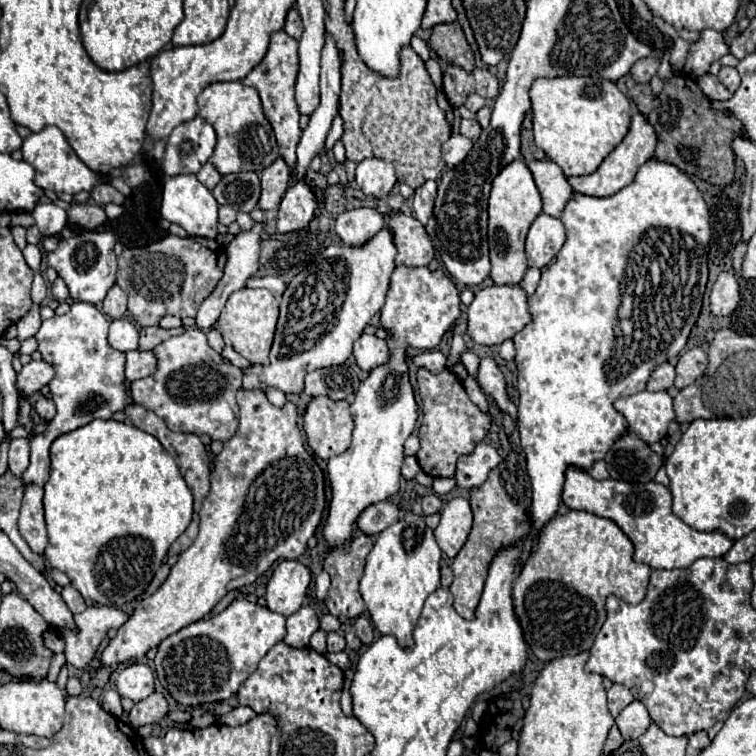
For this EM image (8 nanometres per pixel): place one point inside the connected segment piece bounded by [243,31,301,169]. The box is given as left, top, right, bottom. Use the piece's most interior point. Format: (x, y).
(274, 78)

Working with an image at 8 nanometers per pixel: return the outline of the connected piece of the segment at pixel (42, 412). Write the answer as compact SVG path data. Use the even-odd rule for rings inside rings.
M39 397L33 407L39 413L39 417L43 417L47 421L51 421L55 417L55 403L49 397Z

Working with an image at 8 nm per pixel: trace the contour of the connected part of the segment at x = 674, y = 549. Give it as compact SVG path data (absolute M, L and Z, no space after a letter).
M567 467L561 501L569 509L583 509L597 513L599 517L615 521L615 525L631 539L637 563L647 563L653 569L677 569L689 567L701 557L723 557L733 545L723 533L701 533L691 529L671 511L671 491L655 481L649 483L625 483L617 479L593 479L579 467Z

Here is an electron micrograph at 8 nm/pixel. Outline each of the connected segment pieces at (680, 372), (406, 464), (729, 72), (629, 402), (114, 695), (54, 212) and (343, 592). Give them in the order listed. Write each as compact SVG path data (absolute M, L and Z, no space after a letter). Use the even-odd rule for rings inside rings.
M699 347L689 349L679 357L679 363L677 363L675 369L677 369L675 387L683 389L683 387L695 383L705 373L705 369L707 369L707 353L703 349L699 349Z
M407 457L407 459L403 461L403 469L401 469L401 473L403 473L405 479L413 479L419 471L421 471L421 469L419 469L419 463L417 463L415 457Z
M721 67L721 71L719 71L719 81L733 93L737 87L739 87L739 83L741 83L741 77L739 77L739 73L737 73L737 69L735 67Z
M641 391L615 401L615 409L627 419L629 431L645 443L655 443L667 437L667 427L675 419L673 399L667 391Z
M107 691L101 699L101 705L105 711L109 711L111 715L115 717L121 717L123 715L123 709L121 709L121 697L117 691Z
M53 203L37 205L33 209L33 217L35 217L35 225L39 227L39 231L41 231L43 237L57 235L67 225L67 213L61 207L53 205Z
M359 533L347 547L335 549L331 551L325 561L323 561L323 569L331 575L331 587L325 599L325 605L329 609L331 615L347 621L347 619L355 619L365 611L365 601L359 593L359 579L363 577L363 569L365 569L365 557L367 553L373 549L373 539L365 533Z

